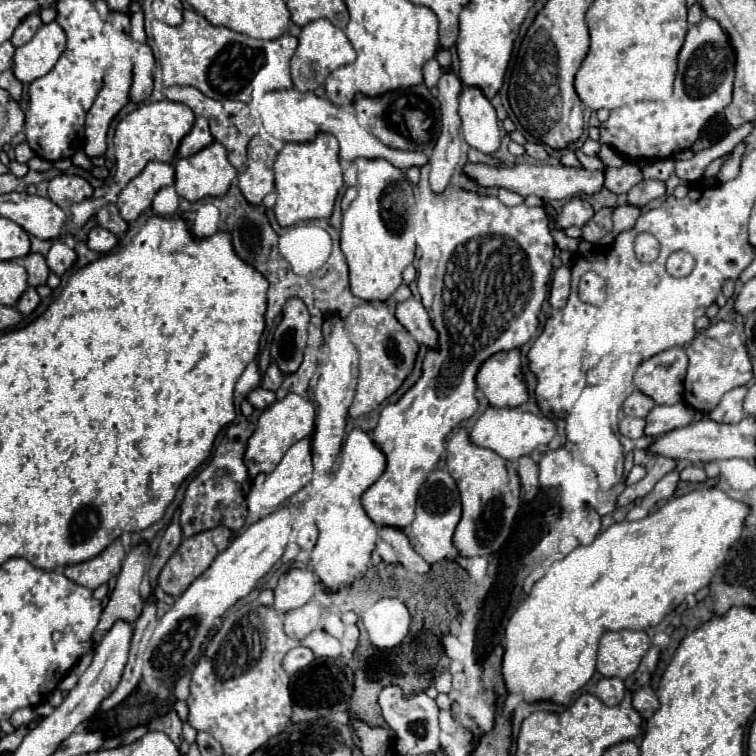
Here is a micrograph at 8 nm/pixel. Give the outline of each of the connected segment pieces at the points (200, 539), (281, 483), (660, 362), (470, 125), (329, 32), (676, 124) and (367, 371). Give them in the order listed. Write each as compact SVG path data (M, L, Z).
M215 527L193 537L181 541L179 549L167 561L159 575L159 587L165 593L179 595L193 583L221 553L231 539L231 531L227 527Z
M301 439L285 453L275 471L267 475L261 487L261 505L267 509L281 507L293 493L303 489L311 477L311 443L309 439Z
M683 347L665 349L645 359L635 373L635 387L649 395L659 405L673 405L681 401L683 379L687 369L687 355Z
M463 87L459 99L459 117L463 121L465 141L483 153L495 153L499 149L499 123L491 101L479 87Z
M317 19L307 23L301 29L299 35L299 47L295 51L295 55L291 57L291 77L293 77L293 87L297 91L315 91L317 87L321 87L327 79L327 75L347 63L355 61L355 49L351 45L351 41L347 39L347 35L335 27L329 19Z
M703 17L697 25L689 27L689 33L685 37L683 49L679 53L679 71L677 71L677 79L675 79L673 97L667 101L639 101L639 103L631 103L631 105L613 109L611 117L605 123L601 123L601 127L599 127L601 143L615 147L629 161L667 159L683 149L689 149L695 143L695 139L698 139L705 123L731 103L733 79L735 79L735 49L729 41L729 35L721 29L719 21L715 21L711 17Z
M365 303L355 307L345 319L351 341L359 353L359 385L349 407L351 417L359 417L377 409L389 395L393 395L405 377L411 373L419 343L407 333L407 329L395 319L385 303Z

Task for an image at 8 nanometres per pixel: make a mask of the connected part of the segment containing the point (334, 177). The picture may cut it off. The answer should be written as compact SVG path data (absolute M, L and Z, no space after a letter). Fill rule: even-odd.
M319 131L309 143L285 143L275 161L275 189L279 191L273 207L281 227L309 219L331 217L339 189L343 187L343 167L339 163L339 141L331 133Z

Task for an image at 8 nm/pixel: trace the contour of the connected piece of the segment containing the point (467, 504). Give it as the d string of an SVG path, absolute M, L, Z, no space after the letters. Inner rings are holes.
M461 427L447 443L447 471L455 479L463 503L463 517L453 535L457 551L463 557L493 555L507 541L511 523L521 505L521 479L517 469L495 451L471 443L467 431Z

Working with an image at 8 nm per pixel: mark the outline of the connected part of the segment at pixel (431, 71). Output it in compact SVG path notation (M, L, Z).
M435 57L425 63L425 67L423 67L423 77L425 77L425 85L427 85L427 87L435 87L435 85L437 85L437 77L441 77L441 67L439 67L439 63L435 61Z

